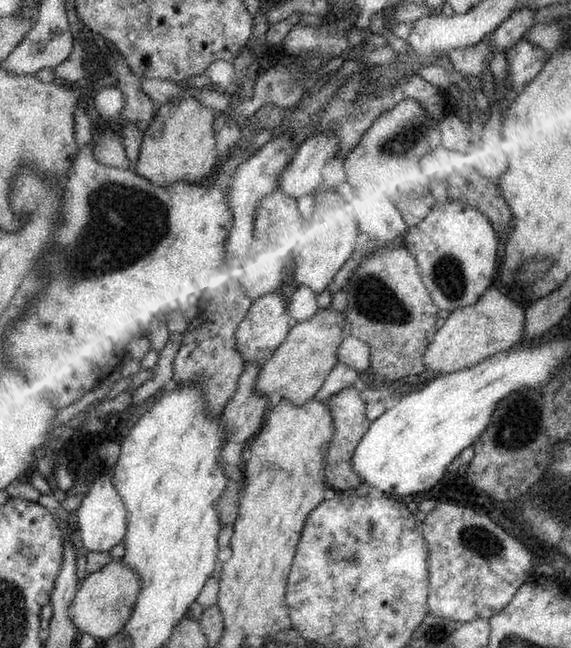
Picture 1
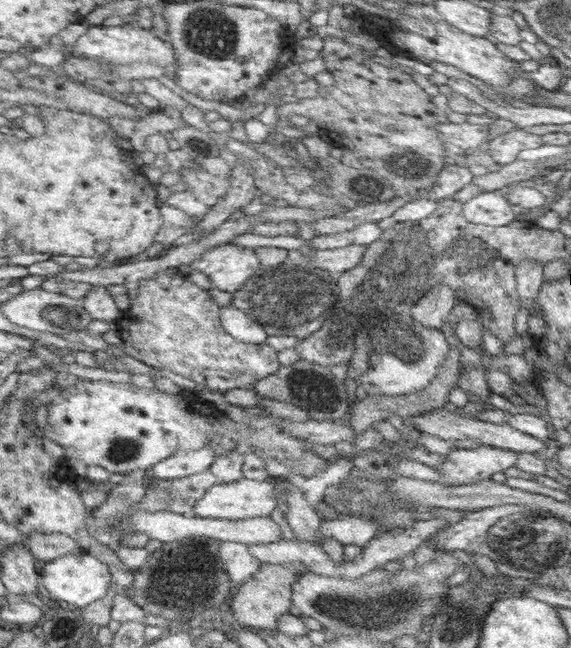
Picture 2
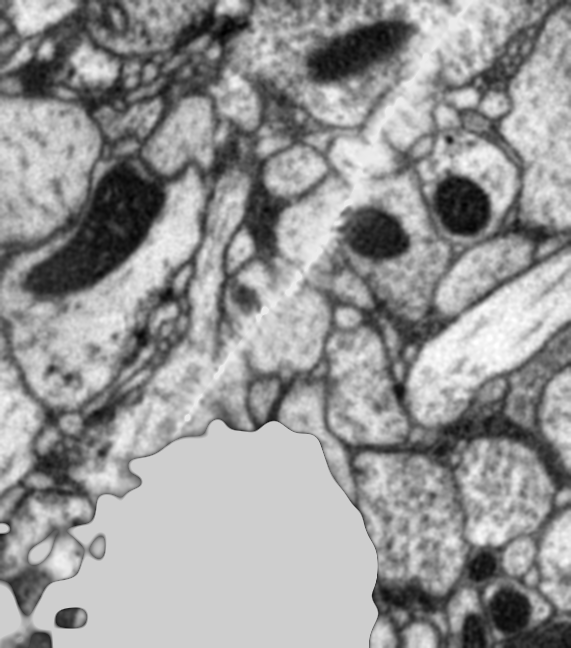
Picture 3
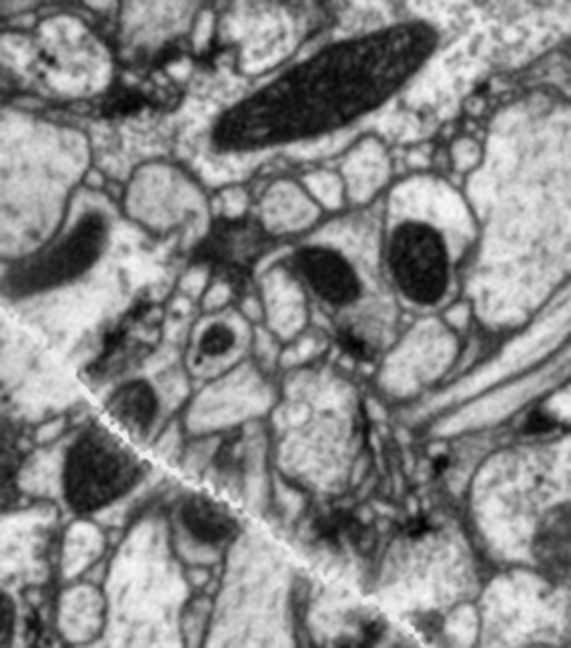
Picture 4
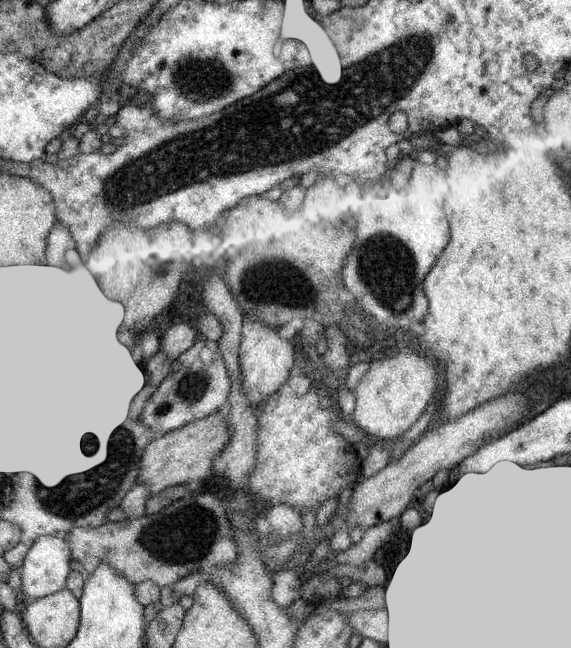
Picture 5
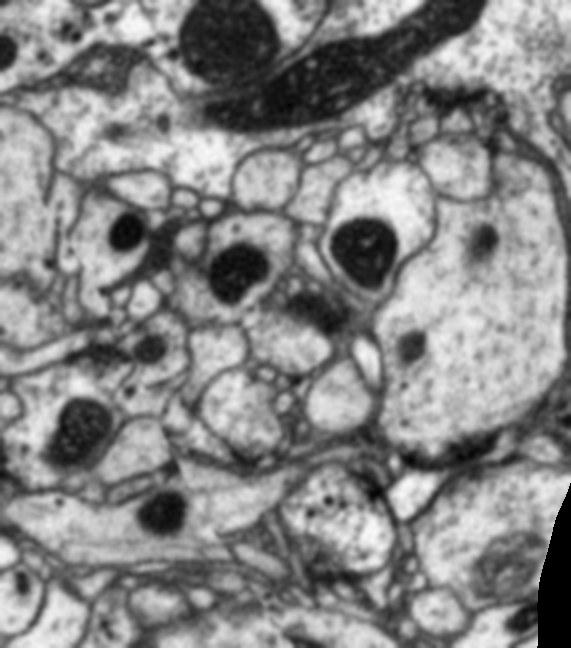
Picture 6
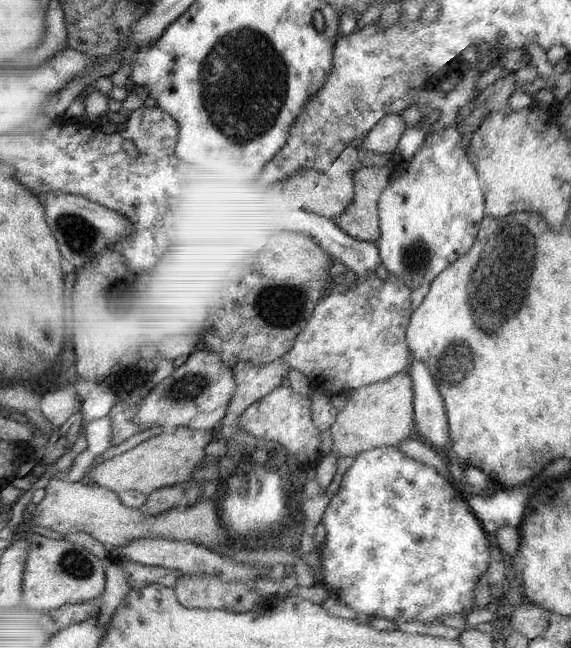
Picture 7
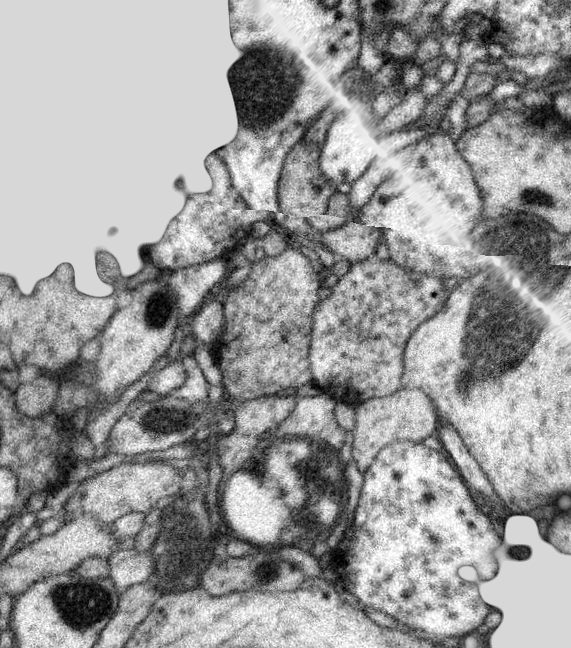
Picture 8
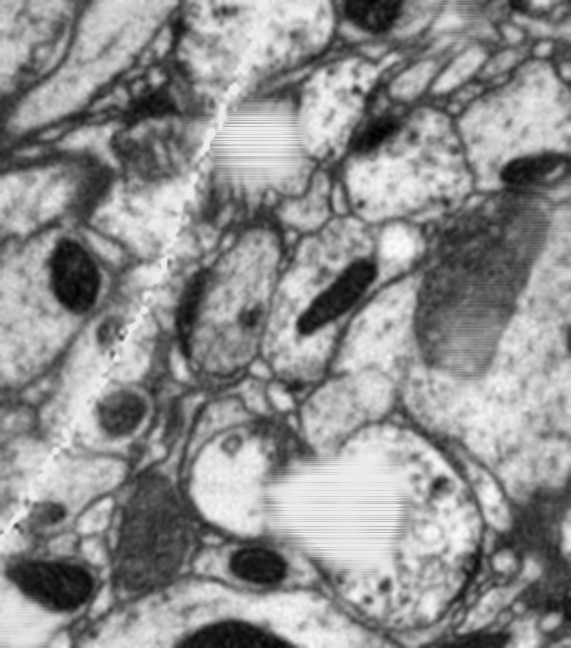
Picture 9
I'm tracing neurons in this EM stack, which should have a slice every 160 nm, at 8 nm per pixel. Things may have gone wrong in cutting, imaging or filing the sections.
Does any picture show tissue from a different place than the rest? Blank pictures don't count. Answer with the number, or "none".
2

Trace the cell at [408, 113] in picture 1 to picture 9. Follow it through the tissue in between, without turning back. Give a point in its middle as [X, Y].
[307, 214]

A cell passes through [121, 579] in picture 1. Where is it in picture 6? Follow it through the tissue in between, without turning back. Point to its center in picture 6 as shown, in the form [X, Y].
[9, 603]

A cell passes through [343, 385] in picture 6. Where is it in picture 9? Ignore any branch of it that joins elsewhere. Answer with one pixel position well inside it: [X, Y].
[336, 407]

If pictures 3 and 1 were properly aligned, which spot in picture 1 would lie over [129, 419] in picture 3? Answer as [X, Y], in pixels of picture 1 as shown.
[98, 434]

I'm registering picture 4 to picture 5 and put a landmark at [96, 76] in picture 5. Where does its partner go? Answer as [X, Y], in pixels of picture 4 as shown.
[137, 33]

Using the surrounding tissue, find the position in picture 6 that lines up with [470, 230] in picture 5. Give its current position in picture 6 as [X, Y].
[466, 222]

